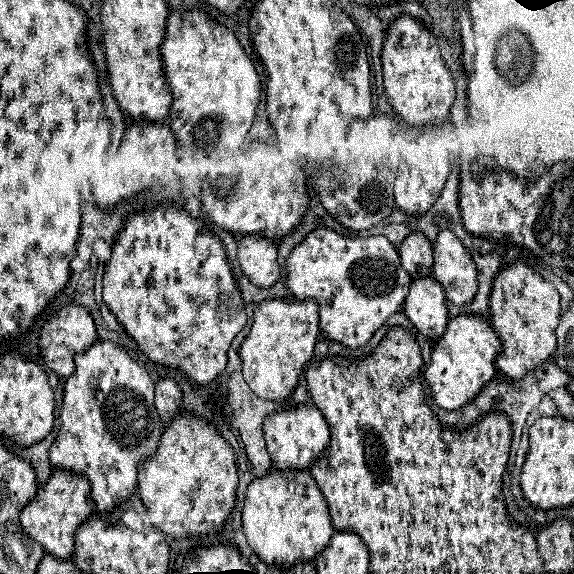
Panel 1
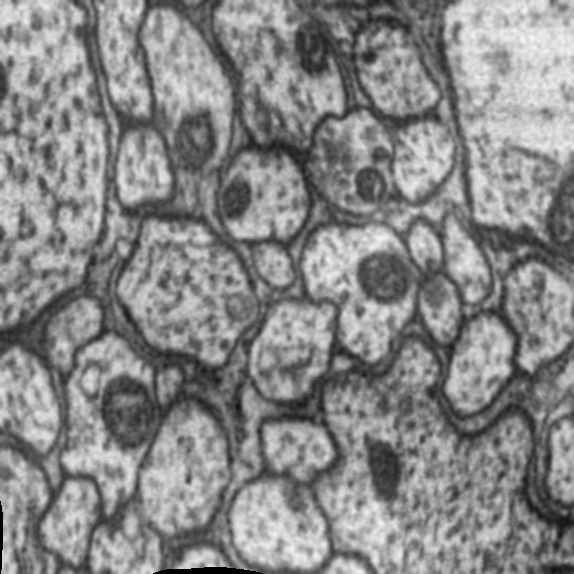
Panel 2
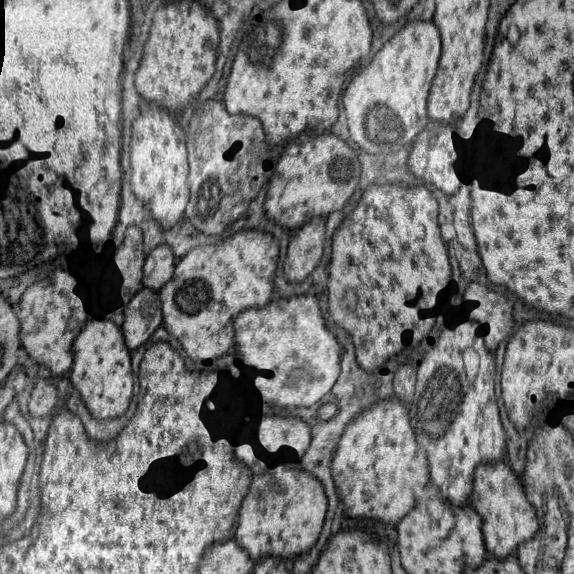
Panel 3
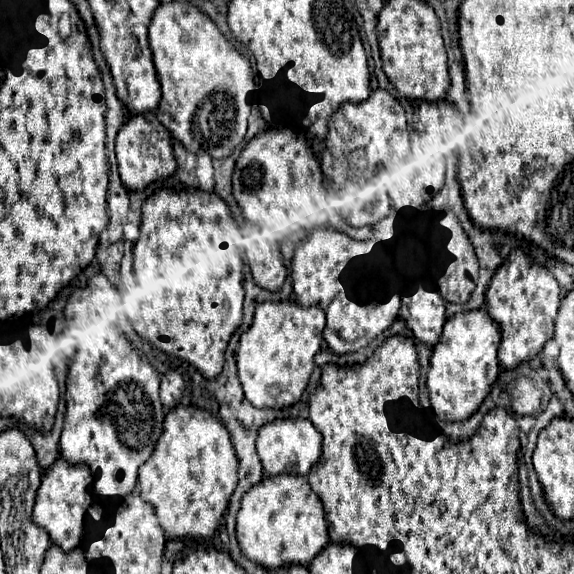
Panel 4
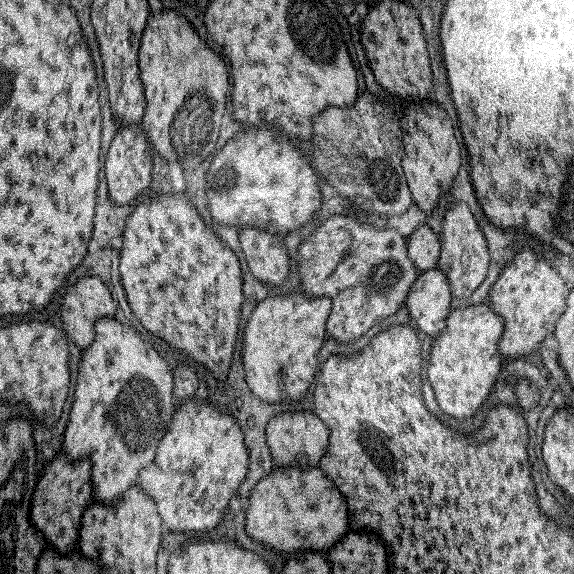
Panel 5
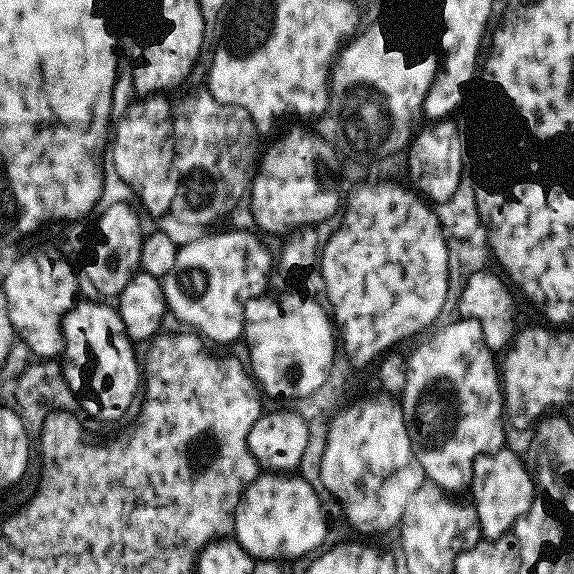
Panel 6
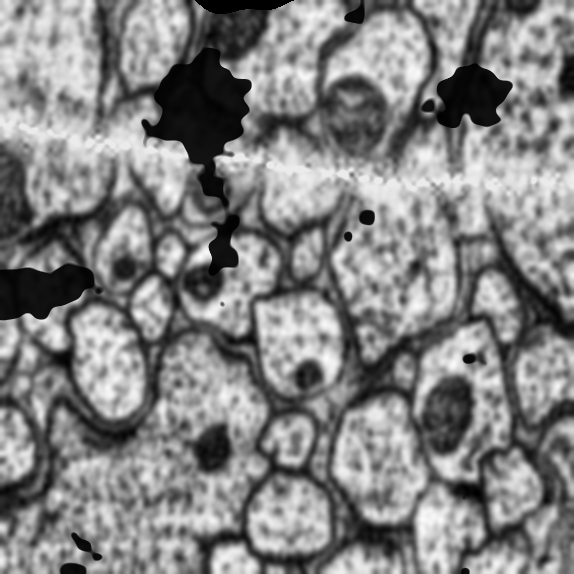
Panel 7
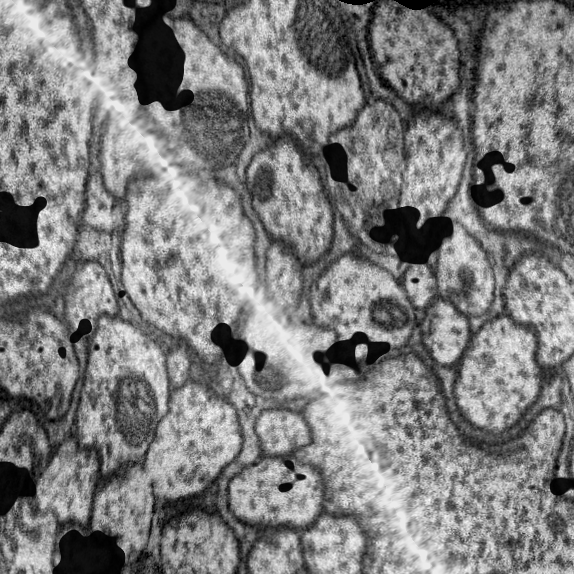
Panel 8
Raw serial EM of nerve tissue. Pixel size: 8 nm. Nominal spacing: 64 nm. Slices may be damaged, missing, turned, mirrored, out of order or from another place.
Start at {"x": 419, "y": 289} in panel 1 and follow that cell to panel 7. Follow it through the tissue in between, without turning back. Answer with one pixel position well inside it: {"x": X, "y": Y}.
{"x": 151, "y": 305}

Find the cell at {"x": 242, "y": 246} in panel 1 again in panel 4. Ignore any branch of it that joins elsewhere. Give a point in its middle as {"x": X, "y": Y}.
{"x": 265, "y": 263}

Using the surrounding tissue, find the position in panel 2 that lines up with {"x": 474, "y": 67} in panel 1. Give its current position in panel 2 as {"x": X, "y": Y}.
{"x": 455, "y": 68}

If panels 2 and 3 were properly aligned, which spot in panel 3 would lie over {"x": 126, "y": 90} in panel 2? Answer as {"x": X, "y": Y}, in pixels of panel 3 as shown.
{"x": 452, "y": 98}

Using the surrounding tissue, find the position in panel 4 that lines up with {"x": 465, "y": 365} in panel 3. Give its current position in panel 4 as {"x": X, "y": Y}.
{"x": 100, "y": 379}

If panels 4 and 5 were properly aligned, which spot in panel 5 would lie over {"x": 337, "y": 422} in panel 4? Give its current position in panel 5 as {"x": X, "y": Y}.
{"x": 344, "y": 414}

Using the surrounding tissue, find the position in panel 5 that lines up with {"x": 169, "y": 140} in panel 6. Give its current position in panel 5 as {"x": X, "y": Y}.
{"x": 406, "y": 137}

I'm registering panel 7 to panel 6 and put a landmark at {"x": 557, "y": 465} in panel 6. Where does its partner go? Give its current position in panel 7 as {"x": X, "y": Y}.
{"x": 567, "y": 466}

